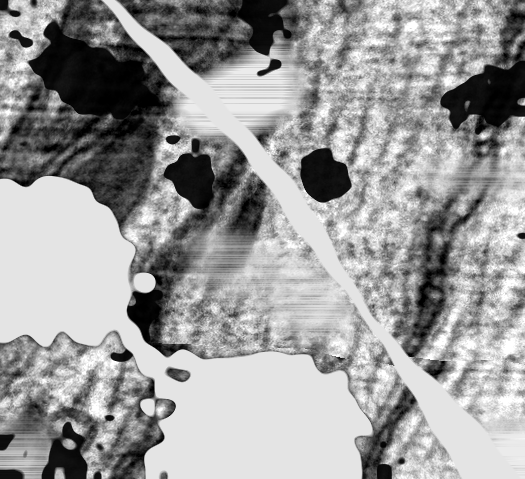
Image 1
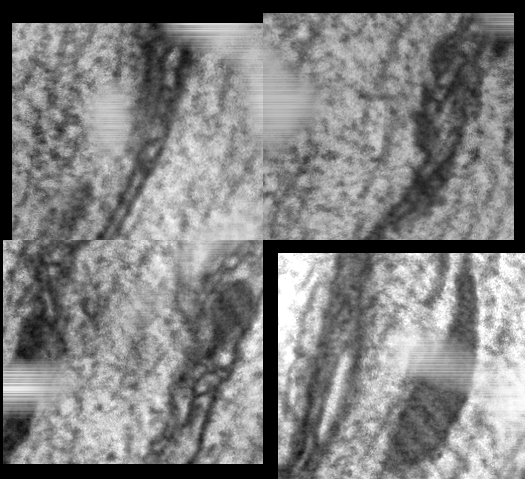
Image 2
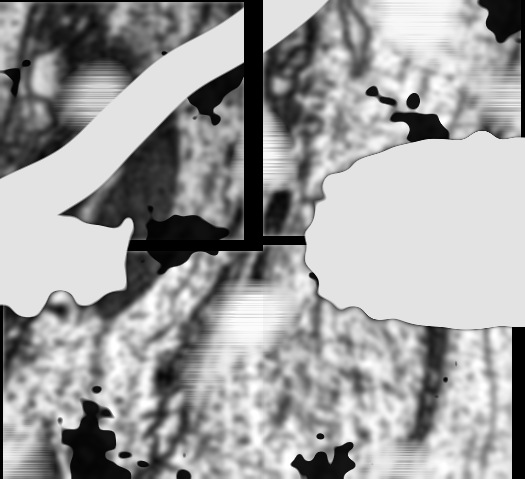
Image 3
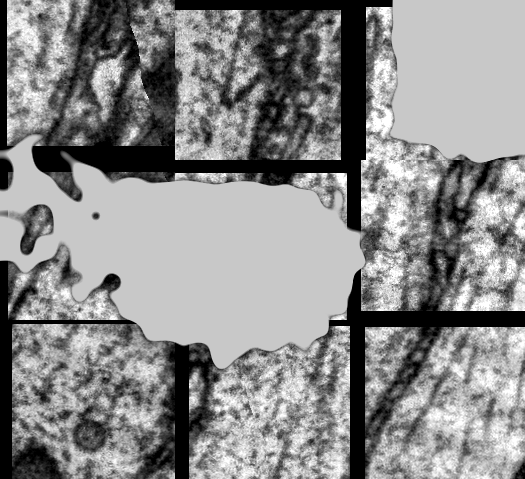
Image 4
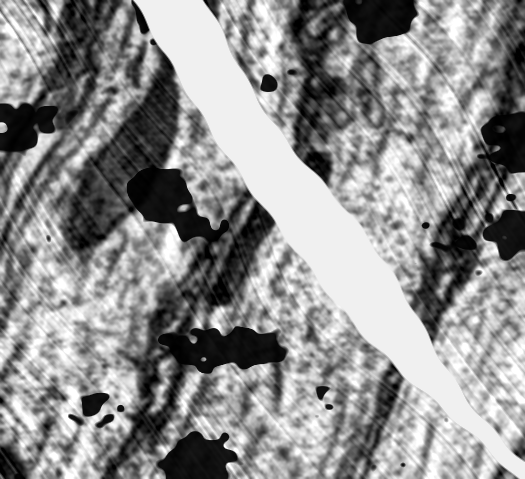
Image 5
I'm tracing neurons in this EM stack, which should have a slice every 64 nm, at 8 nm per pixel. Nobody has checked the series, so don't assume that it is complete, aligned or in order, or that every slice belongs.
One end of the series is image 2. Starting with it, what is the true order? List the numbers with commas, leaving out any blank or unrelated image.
2, 5, 4, 3, 1

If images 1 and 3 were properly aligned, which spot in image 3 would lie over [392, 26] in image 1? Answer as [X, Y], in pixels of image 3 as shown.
[396, 70]

